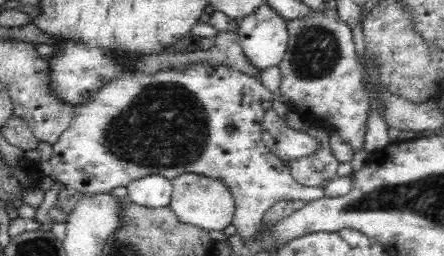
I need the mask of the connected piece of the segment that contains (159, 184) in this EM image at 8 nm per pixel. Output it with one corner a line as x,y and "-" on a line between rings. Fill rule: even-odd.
161,175
143,176
126,186
128,195
135,204
151,209
167,208
172,198
172,184

